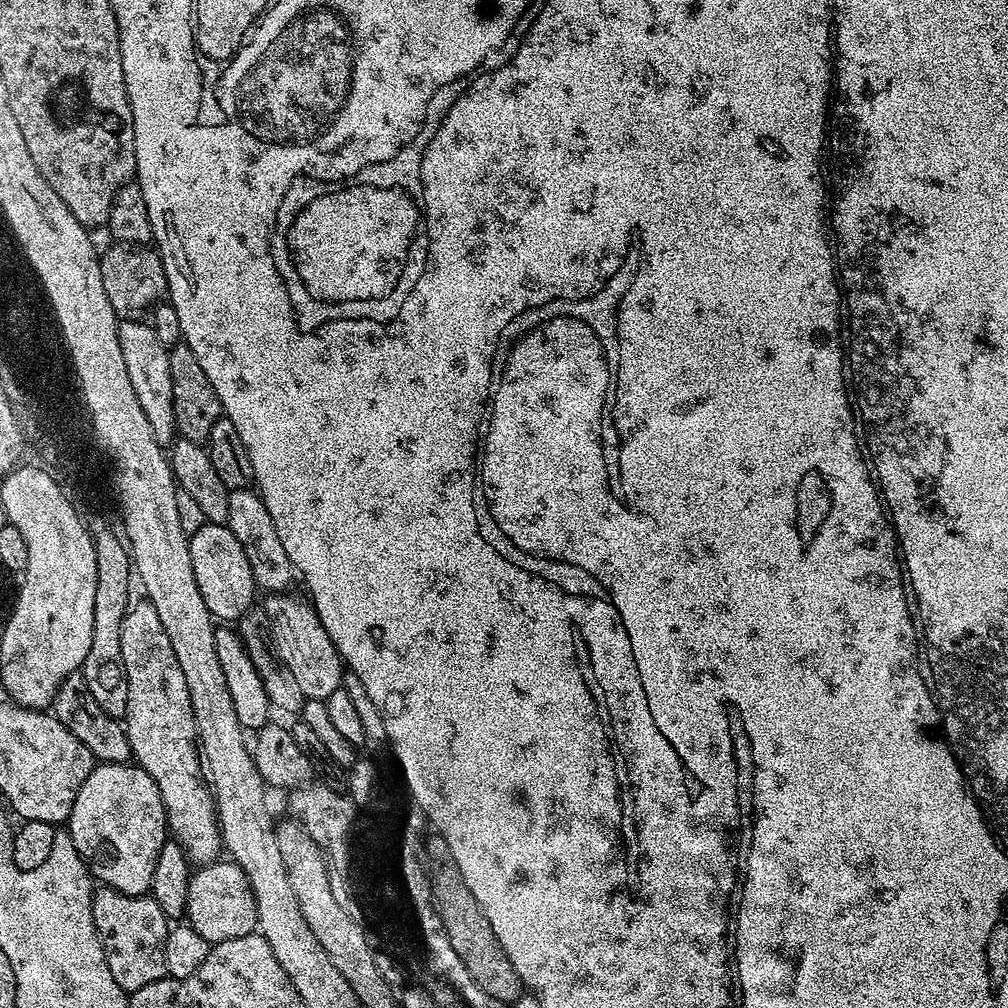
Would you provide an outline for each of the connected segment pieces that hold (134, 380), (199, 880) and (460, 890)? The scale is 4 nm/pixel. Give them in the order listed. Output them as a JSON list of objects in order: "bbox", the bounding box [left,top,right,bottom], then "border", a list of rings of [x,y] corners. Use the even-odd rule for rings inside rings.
[{"bbox":[118,318,178,446],"border":[[[124,318],[119,321],[118,342],[122,346],[122,358],[126,358],[126,374],[130,374],[130,386],[134,386],[134,394],[138,394],[138,406],[142,406],[142,414],[150,421],[150,430],[154,430],[154,438],[161,446],[171,445],[178,433],[174,422],[174,398],[170,382],[169,349],[158,342],[158,334],[154,334],[151,323],[140,318]]]},{"bbox":[184,858,257,946],"border":[[[228,858],[197,867],[190,878],[190,894],[186,898],[184,916],[189,926],[206,938],[209,946],[257,931],[254,890],[250,888],[246,874],[242,874],[239,866]]]},{"bbox":[423,834,525,1006],"border":[[[432,834],[429,840],[423,841],[423,846],[430,869],[432,898],[440,914],[442,926],[448,932],[450,946],[454,946],[458,958],[462,958],[476,985],[486,990],[486,994],[501,1000],[504,1005],[512,1006],[517,999],[525,995],[524,983],[520,981],[518,970],[514,970],[506,950],[502,950],[482,906],[478,906],[478,898],[470,894],[470,886],[466,886],[466,878],[462,878],[462,870],[458,870],[446,838]]]}]

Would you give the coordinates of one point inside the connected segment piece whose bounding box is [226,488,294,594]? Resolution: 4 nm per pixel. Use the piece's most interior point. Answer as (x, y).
(250, 522)

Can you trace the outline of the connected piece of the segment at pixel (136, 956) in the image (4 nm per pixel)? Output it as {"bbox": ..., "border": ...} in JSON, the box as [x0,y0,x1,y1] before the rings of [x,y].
{"bbox":[92,886,170,994],"border":[[[100,886],[92,893],[92,913],[106,954],[106,966],[110,966],[114,982],[118,982],[126,994],[142,990],[142,986],[150,986],[150,982],[158,982],[168,976],[166,938],[170,921],[151,894],[131,896]]]}

